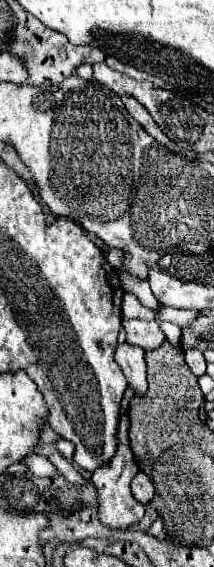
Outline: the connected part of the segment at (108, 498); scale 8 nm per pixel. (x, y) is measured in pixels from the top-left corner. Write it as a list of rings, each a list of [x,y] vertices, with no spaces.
[[[127,416],[119,418],[117,438],[119,438],[119,448],[117,448],[117,454],[113,456],[113,460],[107,466],[103,466],[91,474],[91,484],[97,490],[99,520],[101,520],[101,524],[107,524],[107,528],[127,528],[131,524],[137,524],[145,514],[145,506],[139,504],[131,496],[131,488],[129,488],[129,482],[133,480],[133,476],[137,474],[139,468],[137,468],[137,464],[133,460],[133,452],[129,448],[129,418]]]

